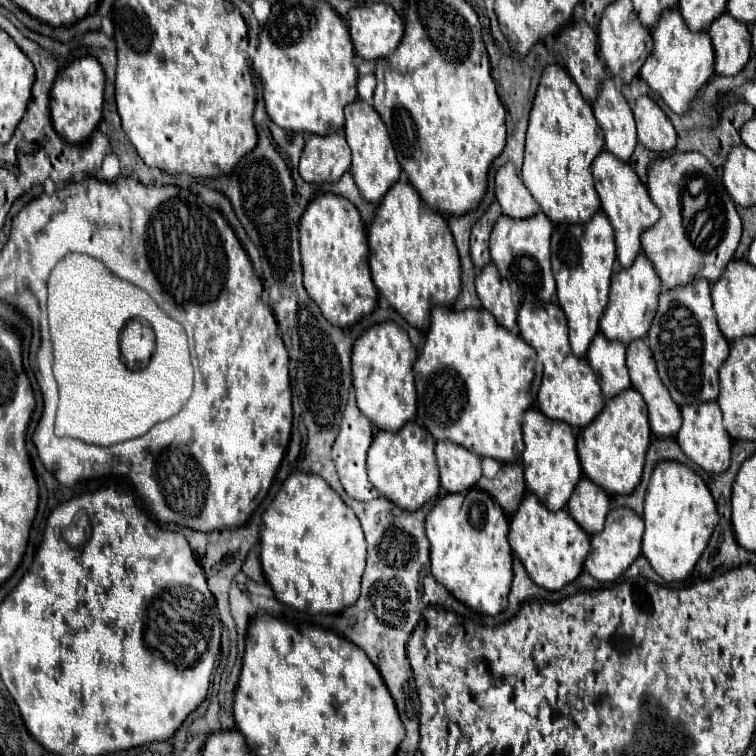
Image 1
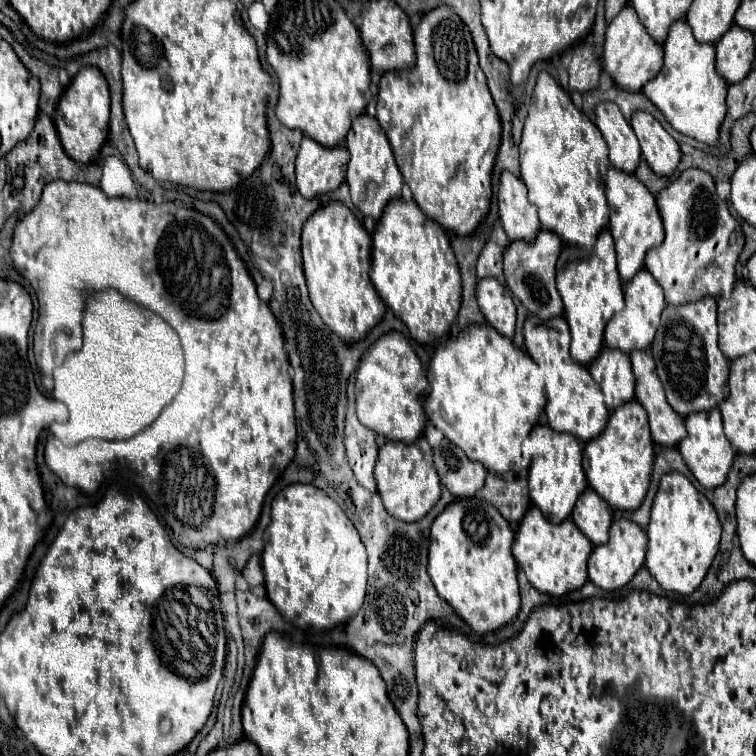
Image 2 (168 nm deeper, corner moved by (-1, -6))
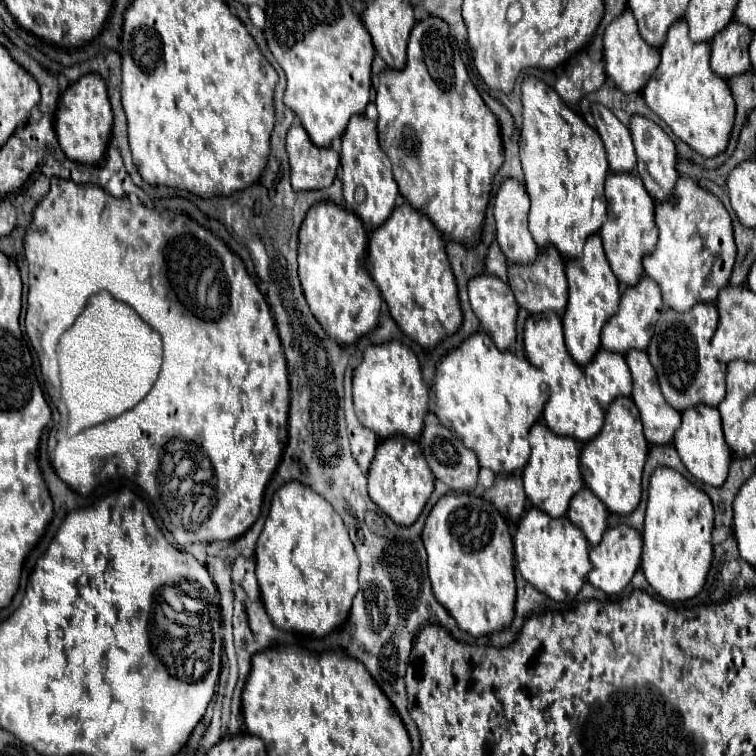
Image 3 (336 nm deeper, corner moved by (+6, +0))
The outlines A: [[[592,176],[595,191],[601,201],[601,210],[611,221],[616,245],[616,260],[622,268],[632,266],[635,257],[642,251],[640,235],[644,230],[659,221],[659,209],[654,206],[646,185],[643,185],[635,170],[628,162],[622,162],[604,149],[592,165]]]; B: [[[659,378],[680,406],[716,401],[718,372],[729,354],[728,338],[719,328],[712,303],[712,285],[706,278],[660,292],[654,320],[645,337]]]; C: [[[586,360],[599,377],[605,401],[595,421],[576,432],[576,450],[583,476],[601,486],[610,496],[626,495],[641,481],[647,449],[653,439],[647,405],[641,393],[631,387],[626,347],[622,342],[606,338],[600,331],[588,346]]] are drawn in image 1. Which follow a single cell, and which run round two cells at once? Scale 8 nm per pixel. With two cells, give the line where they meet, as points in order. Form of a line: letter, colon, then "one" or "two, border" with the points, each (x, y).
A: one
B: one
C: two, border (630, 387), (617, 394), (605, 400)

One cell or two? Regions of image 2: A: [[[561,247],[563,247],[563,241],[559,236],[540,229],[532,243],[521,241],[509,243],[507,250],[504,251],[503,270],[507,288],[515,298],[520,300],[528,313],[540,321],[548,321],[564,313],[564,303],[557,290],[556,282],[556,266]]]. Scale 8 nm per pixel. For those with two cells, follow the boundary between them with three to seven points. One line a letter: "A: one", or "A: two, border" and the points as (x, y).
A: one

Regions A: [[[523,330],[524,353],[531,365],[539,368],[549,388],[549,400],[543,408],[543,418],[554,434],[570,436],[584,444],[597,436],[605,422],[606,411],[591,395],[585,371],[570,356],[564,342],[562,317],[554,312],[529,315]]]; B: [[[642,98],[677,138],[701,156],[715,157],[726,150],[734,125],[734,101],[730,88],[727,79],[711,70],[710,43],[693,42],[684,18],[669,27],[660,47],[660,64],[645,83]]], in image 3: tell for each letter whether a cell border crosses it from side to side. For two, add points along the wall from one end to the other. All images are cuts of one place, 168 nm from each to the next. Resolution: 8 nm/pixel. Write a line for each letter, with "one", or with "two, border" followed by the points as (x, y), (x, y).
A: one
B: one

